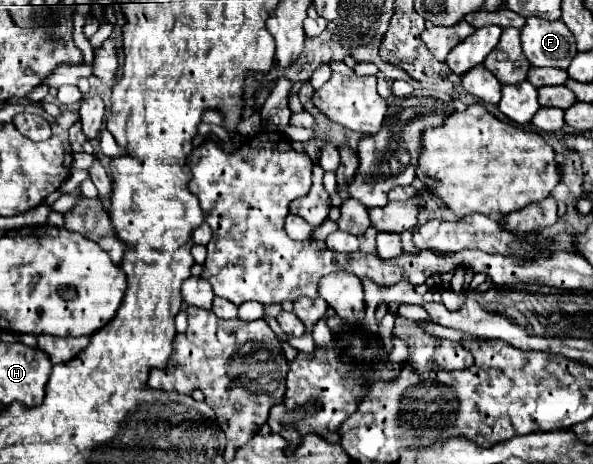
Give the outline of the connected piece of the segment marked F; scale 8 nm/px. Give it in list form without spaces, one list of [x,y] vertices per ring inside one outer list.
[[[528,18],[526,26],[522,28],[522,52],[530,60],[532,66],[556,66],[556,68],[568,68],[576,50],[576,40],[572,32],[566,28],[562,20],[542,20],[542,18]]]

